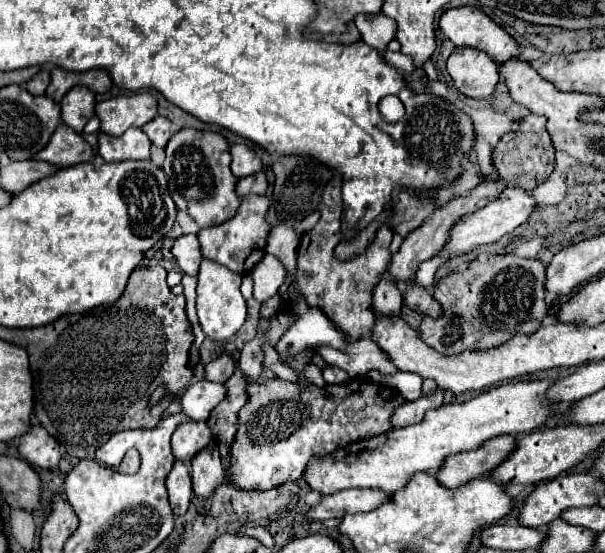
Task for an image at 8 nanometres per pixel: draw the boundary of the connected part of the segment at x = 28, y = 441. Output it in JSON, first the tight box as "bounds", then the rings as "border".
{"bounds":[18,426,60,470],"border":[[[32,426],[32,430],[20,438],[18,452],[32,466],[46,470],[56,470],[60,462],[60,444],[42,426]]]}

